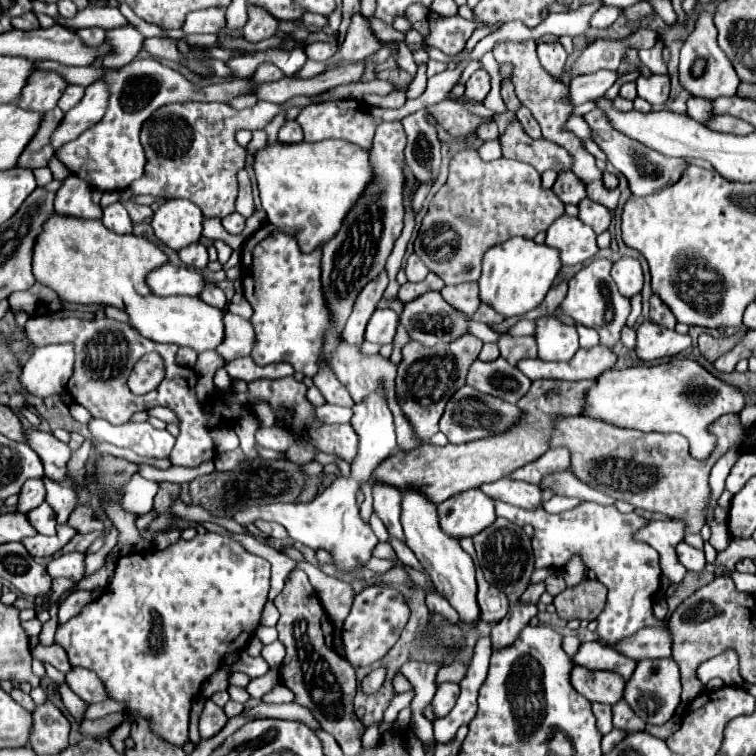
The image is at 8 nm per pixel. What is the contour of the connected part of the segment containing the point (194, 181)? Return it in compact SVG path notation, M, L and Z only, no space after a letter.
M374 79L370 83L352 83L352 85L340 85L334 87L326 93L322 93L320 99L310 99L310 97L294 97L290 99L286 105L274 105L268 101L258 101L254 107L244 109L244 111L236 111L230 105L222 105L222 103L172 103L172 105L164 105L158 111L154 111L150 115L150 119L146 119L146 123L142 125L142 147L146 153L146 167L144 167L144 175L142 179L134 181L130 185L134 195L152 195L152 197L160 197L160 199L188 199L192 203L196 203L202 209L204 219L210 217L218 217L224 219L226 215L234 213L236 207L236 195L238 195L238 181L236 181L236 173L246 165L246 149L240 147L236 143L236 131L240 129L264 129L282 109L290 109L290 107L306 107L314 101L332 101L332 99L362 99L366 93L378 93L378 95L388 95L392 93L396 87L390 81L382 81L382 79Z

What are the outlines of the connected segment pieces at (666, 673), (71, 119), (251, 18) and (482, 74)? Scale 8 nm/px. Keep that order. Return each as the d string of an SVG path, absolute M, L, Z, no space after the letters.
M674 659L640 661L634 675L626 683L624 699L630 705L630 709L646 723L650 723L650 725L666 723L674 715L674 711L680 703L680 669L678 669L676 661Z
M96 81L94 85L86 87L84 99L64 115L60 127L54 131L52 135L54 149L62 147L68 141L74 141L80 133L84 133L94 123L98 123L106 113L108 97L110 97L110 91L104 81Z
M248 5L248 21L244 27L244 37L250 43L258 43L262 39L268 39L276 33L278 19L274 19L266 9Z
M478 69L466 81L466 97L474 99L474 101L484 101L488 91L490 91L490 75L484 69Z

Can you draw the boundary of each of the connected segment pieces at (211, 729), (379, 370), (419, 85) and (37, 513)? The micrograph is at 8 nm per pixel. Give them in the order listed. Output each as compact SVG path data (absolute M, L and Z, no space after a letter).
M208 699L204 705L204 711L200 713L200 721L198 721L200 737L208 739L208 737L216 735L226 725L226 721L228 721L228 717L224 715L222 707L218 707L212 699Z
M340 339L338 343L338 349L334 351L332 359L330 359L330 367L334 369L334 373L338 375L338 379L348 387L350 391L350 397L354 399L354 403L360 403L364 401L370 393L374 391L380 391L382 389L382 395L386 397L386 403L394 415L394 425L396 425L396 435L398 435L398 447L404 451L404 443L408 443L408 449L414 449L418 447L422 441L414 435L414 429L410 427L410 421L402 415L402 409L398 405L398 399L396 399L396 391L394 391L394 379L396 379L396 365L390 363L388 359L380 357L380 355L372 355L372 357L364 357L360 353L360 347L358 345L348 345Z
M426 65L418 66L415 78L409 85L409 88L406 92L407 99L417 98L420 95L422 95L422 93L425 91L428 80L426 70L427 70Z
M42 503L40 507L32 509L28 513L30 525L40 533L40 535L54 535L56 531L56 513L48 503Z

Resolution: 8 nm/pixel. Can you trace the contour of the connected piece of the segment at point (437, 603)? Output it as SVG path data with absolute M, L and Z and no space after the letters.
M430 593L430 595L426 595L426 605L428 605L428 609L430 611L434 611L434 613L440 613L442 617L446 617L446 619L450 619L450 623L460 623L460 619L458 619L458 613L450 607L450 603L446 601L446 599L442 599L440 595L436 595L436 593Z

